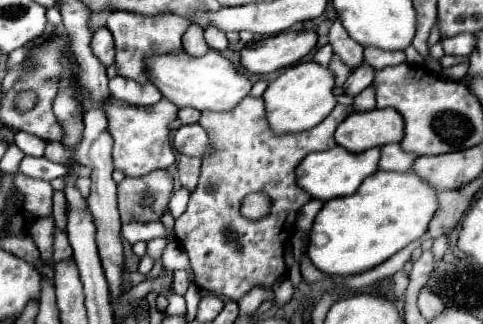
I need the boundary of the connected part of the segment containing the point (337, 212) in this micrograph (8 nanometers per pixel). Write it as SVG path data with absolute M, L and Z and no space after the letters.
M413 169L403 173L377 171L369 175L353 195L337 197L325 203L325 207L315 217L313 229L309 233L309 259L319 271L329 275L341 275L341 277L373 269L385 259L389 259L393 253L397 253L399 249L423 237L437 207L439 207L437 189L427 181L423 181Z

